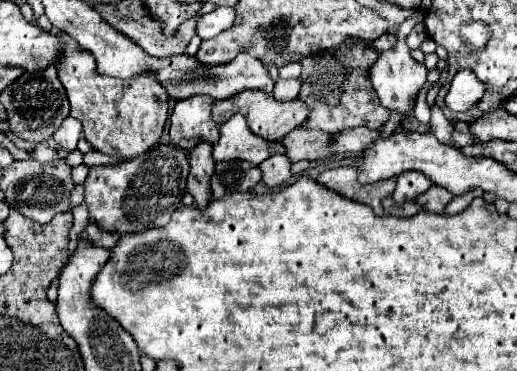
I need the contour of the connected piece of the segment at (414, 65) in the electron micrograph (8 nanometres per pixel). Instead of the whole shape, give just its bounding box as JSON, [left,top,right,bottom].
[368,19,428,116]

